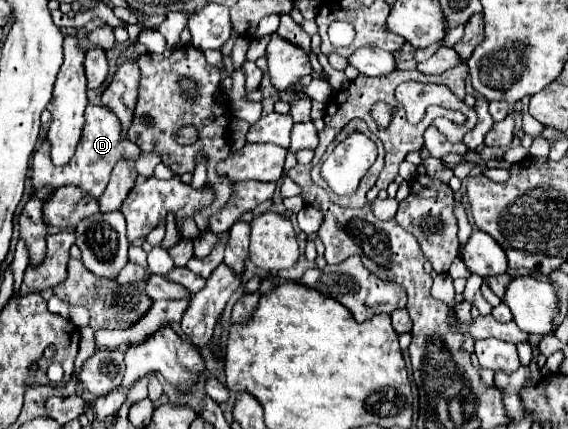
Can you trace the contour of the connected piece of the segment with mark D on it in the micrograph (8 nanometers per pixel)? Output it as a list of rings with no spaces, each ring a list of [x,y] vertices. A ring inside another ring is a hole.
[[[87,105],[83,133],[81,133],[81,139],[75,147],[71,161],[67,165],[55,167],[51,163],[51,143],[49,143],[49,139],[45,139],[41,143],[41,147],[35,151],[33,161],[31,161],[31,183],[35,189],[45,189],[45,187],[59,189],[65,185],[75,185],[81,189],[83,195],[97,199],[105,191],[109,173],[115,167],[115,163],[121,159],[137,161],[139,155],[141,155],[141,149],[127,135],[123,135],[123,125],[111,109],[107,109],[103,105]]]

